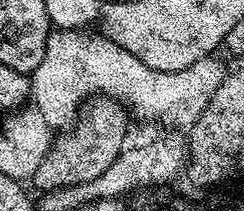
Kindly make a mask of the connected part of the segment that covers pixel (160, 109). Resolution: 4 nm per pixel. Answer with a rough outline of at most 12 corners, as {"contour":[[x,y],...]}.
{"contour":[[51,32],[29,74],[53,131],[95,95],[189,127],[228,75],[213,56],[156,71],[101,35]]}

